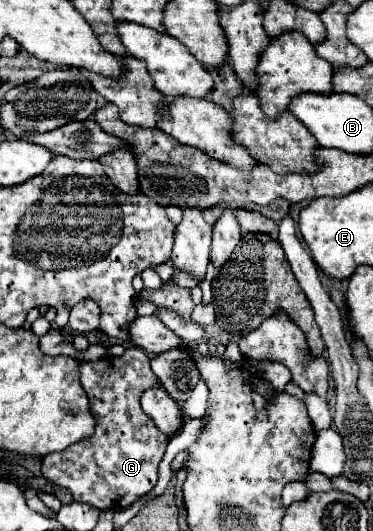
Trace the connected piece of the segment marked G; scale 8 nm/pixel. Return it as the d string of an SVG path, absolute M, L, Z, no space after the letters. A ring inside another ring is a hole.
M129 346L123 356L81 362L81 386L97 416L95 434L63 452L45 456L41 472L51 482L71 490L77 502L87 502L99 510L123 510L153 490L159 478L157 468L167 448L165 436L159 434L139 404L145 390L157 388L157 376L153 376L149 356L141 348Z

